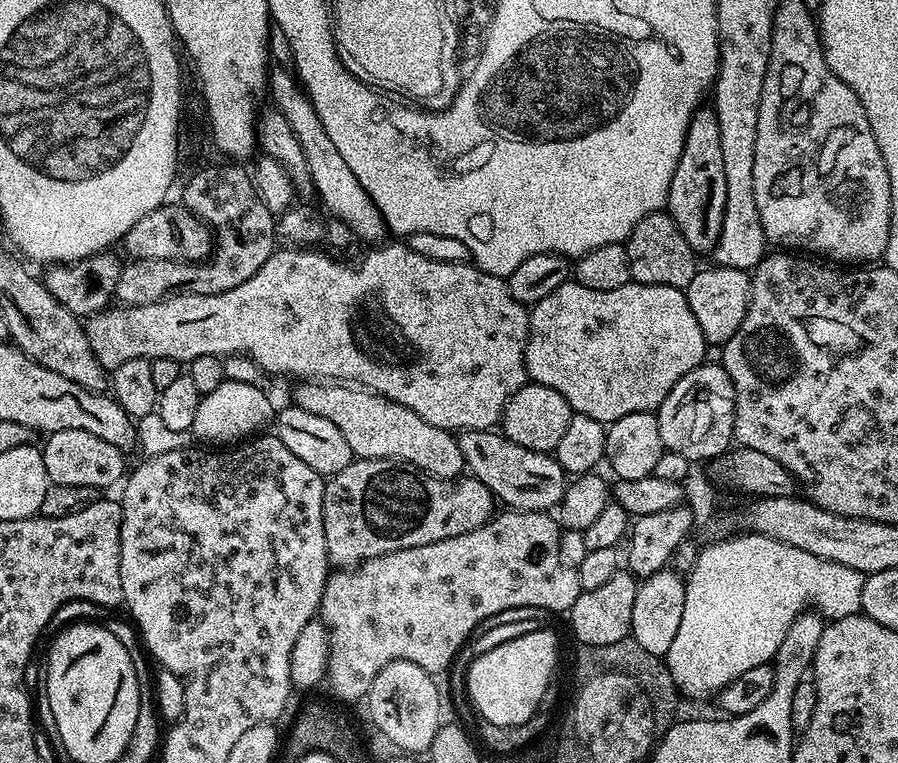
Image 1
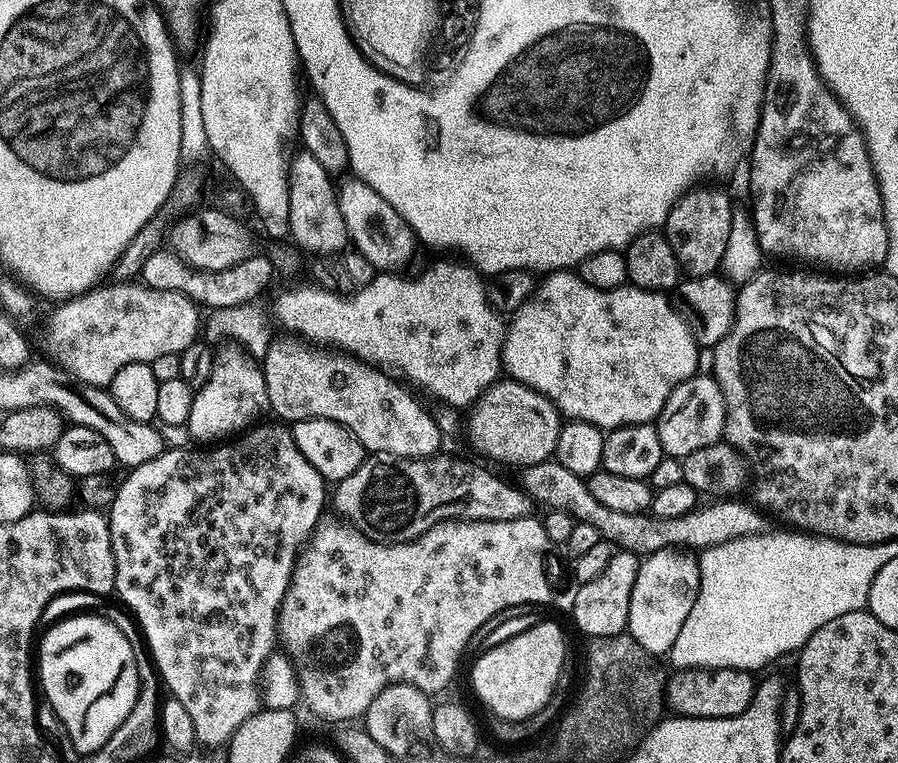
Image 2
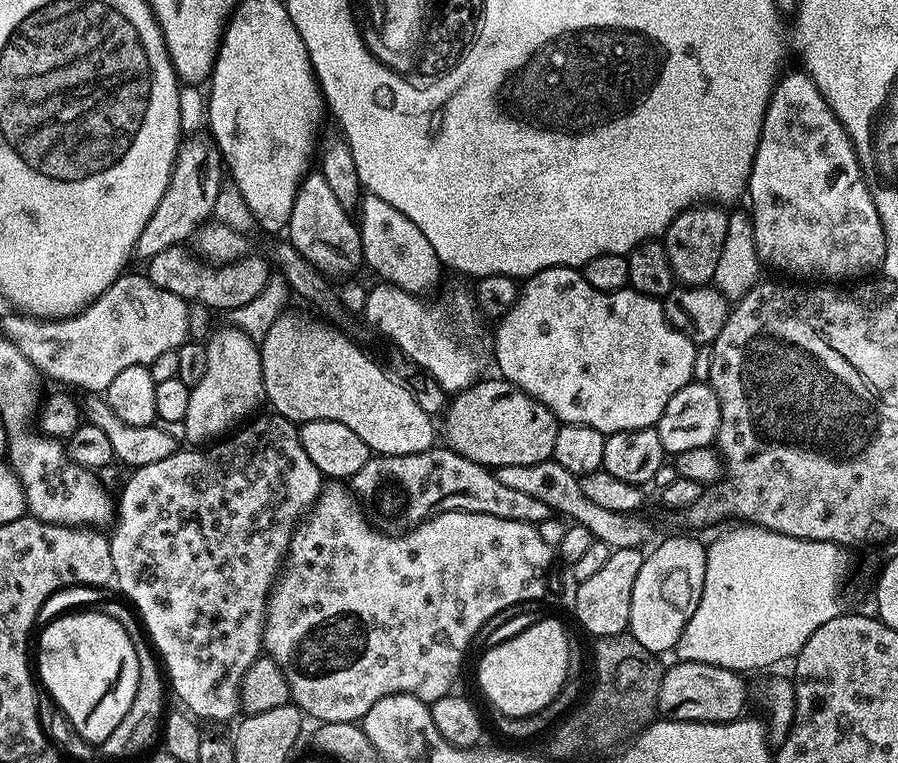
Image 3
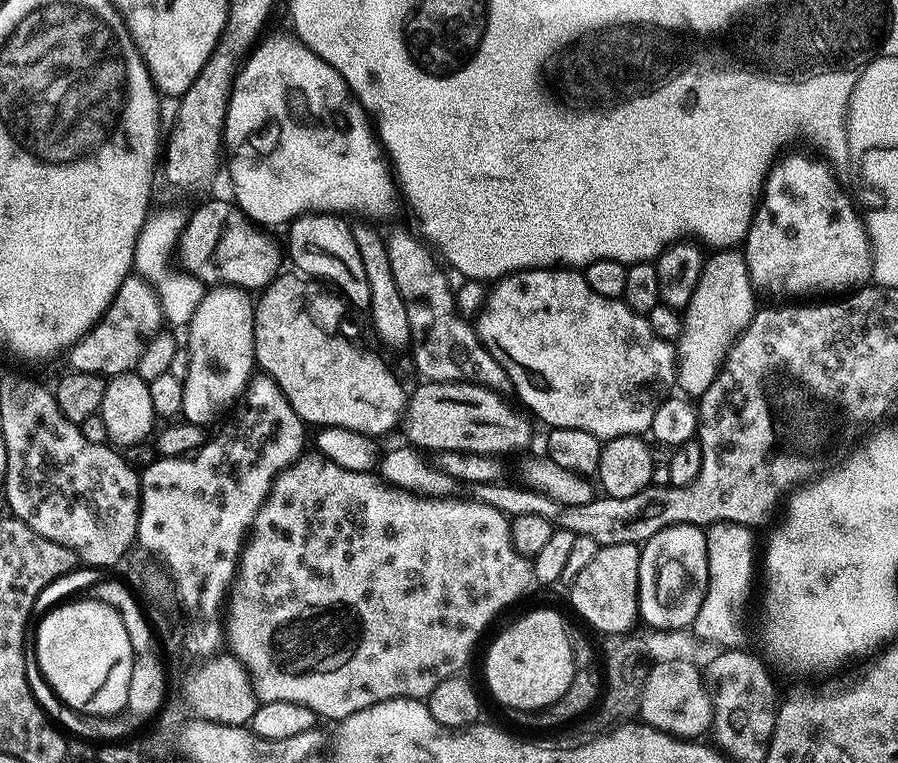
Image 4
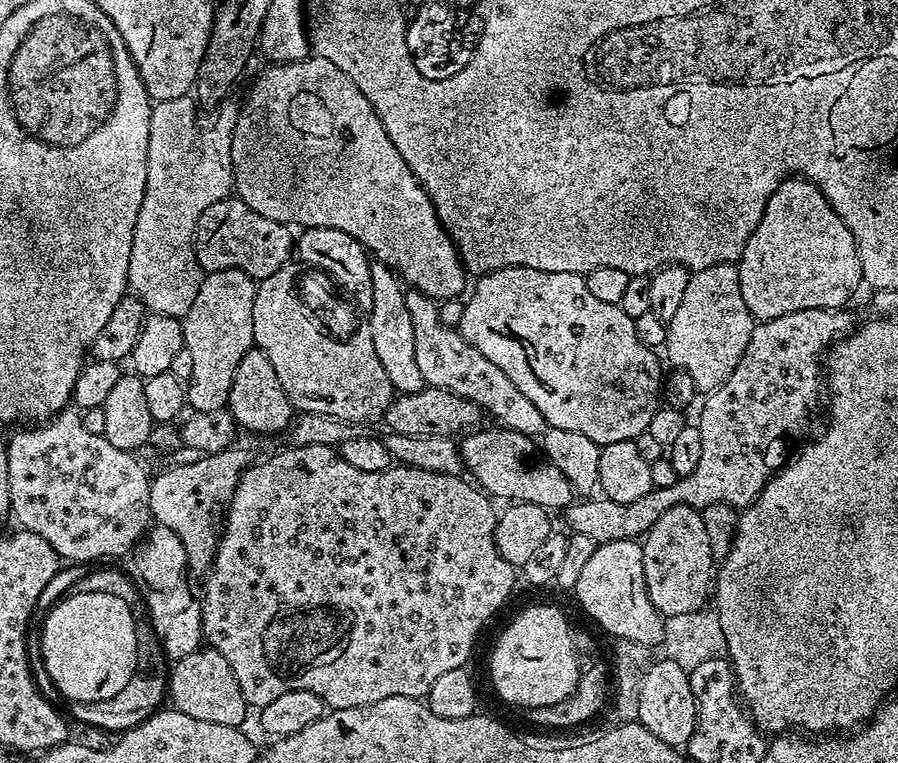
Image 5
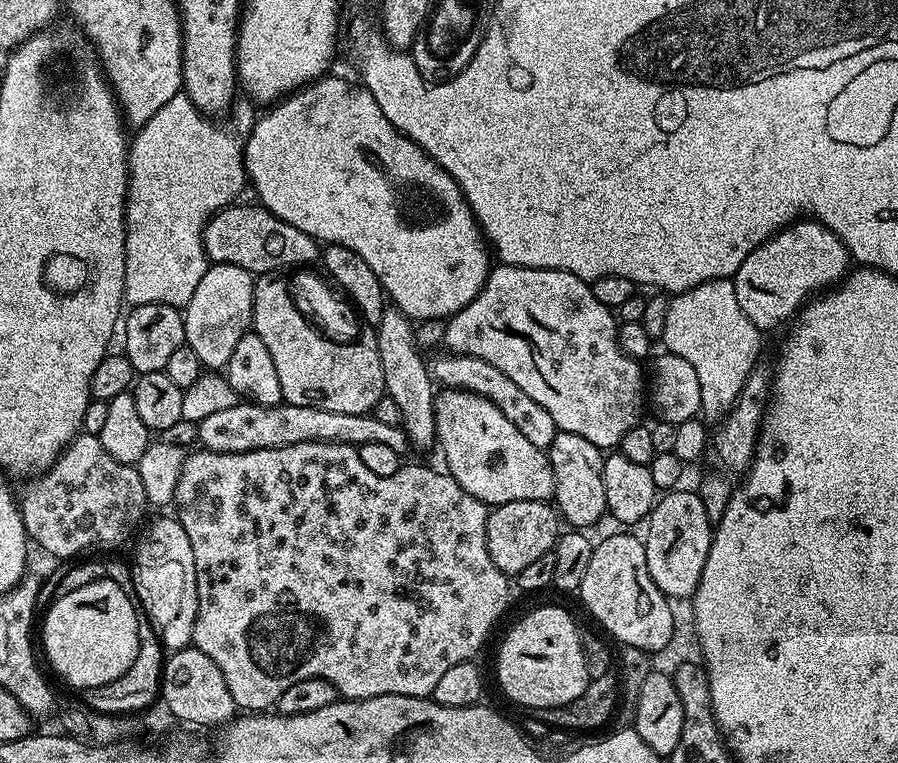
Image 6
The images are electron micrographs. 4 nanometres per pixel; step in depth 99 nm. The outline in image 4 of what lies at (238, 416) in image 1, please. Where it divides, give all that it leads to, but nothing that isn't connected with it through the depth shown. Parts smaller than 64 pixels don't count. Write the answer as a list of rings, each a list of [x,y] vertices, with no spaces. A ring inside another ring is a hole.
[[[212,286],[207,289],[195,316],[186,326],[190,370],[186,374],[182,394],[182,416],[187,423],[209,426],[232,403],[243,397],[257,371],[254,350],[254,300],[242,288]]]

